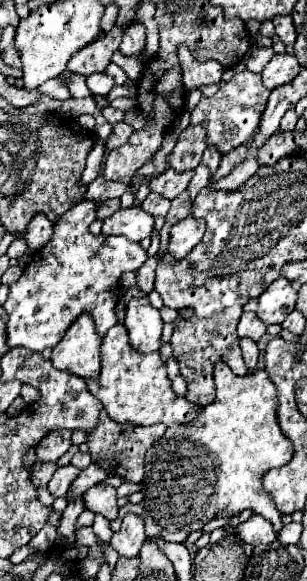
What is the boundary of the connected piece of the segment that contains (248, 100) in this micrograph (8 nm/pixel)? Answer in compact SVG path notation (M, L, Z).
M244 70L240 74L234 74L230 82L220 82L220 88L212 98L202 96L196 110L192 110L190 124L192 126L202 124L206 130L206 144L218 148L220 154L228 154L230 150L238 148L242 142L248 142L254 138L256 128L264 114L268 96L270 96L270 90L262 86L260 76L256 76L250 70Z

